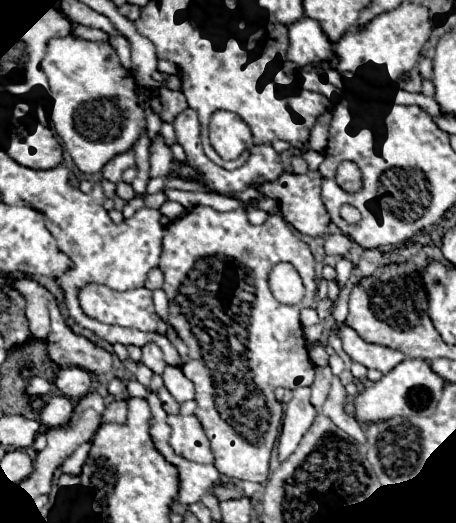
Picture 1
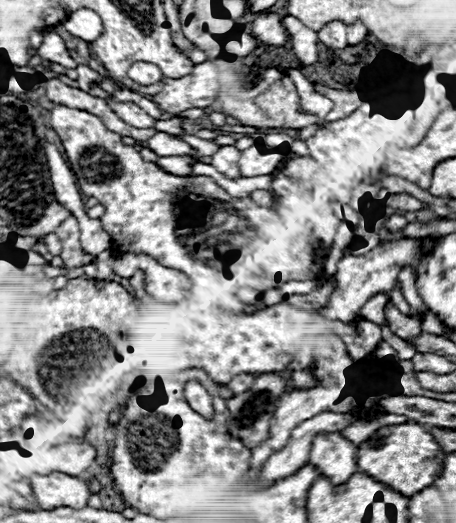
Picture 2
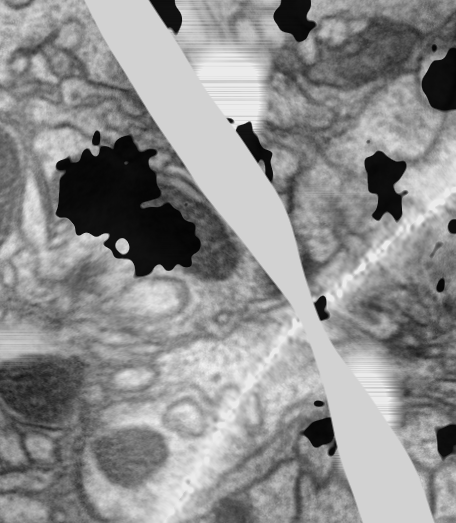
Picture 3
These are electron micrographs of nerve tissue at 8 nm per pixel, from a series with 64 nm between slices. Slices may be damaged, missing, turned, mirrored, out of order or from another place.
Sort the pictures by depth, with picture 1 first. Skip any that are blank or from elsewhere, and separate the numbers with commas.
1, 3, 2

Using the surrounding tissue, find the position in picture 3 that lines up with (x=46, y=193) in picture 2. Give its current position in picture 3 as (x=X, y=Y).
(x=12, y=218)

